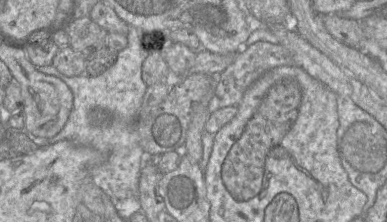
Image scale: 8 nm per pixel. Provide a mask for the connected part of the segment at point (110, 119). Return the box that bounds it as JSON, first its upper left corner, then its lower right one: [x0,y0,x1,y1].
[34,26,160,199]

